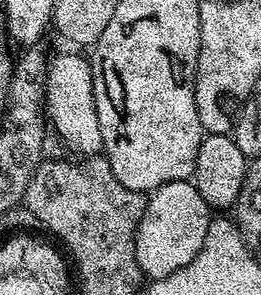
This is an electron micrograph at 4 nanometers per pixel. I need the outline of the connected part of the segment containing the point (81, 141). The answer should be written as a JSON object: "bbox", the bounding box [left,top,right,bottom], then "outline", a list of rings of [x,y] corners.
{"bbox":[44,53,102,154],"outline":[[[83,53],[60,54],[48,63],[48,75],[44,85],[44,113],[47,121],[56,129],[56,134],[65,142],[72,154],[81,150],[95,150],[101,153],[102,128],[98,124],[98,112],[94,104],[92,87],[92,64]]]}

